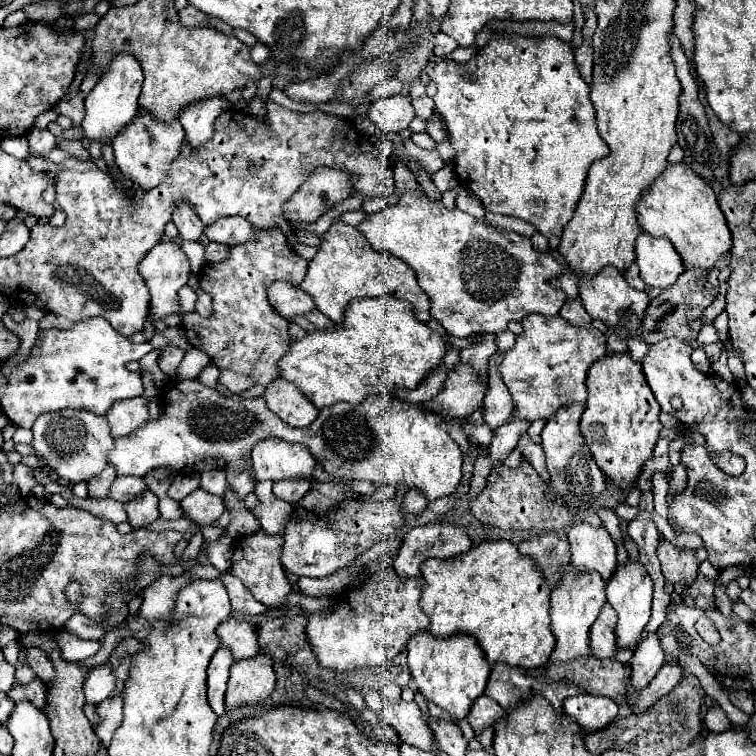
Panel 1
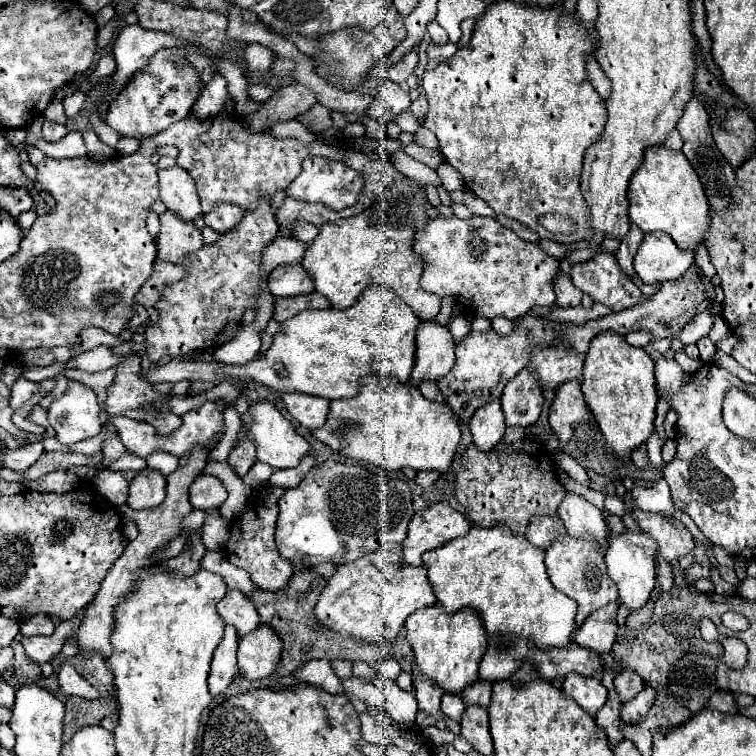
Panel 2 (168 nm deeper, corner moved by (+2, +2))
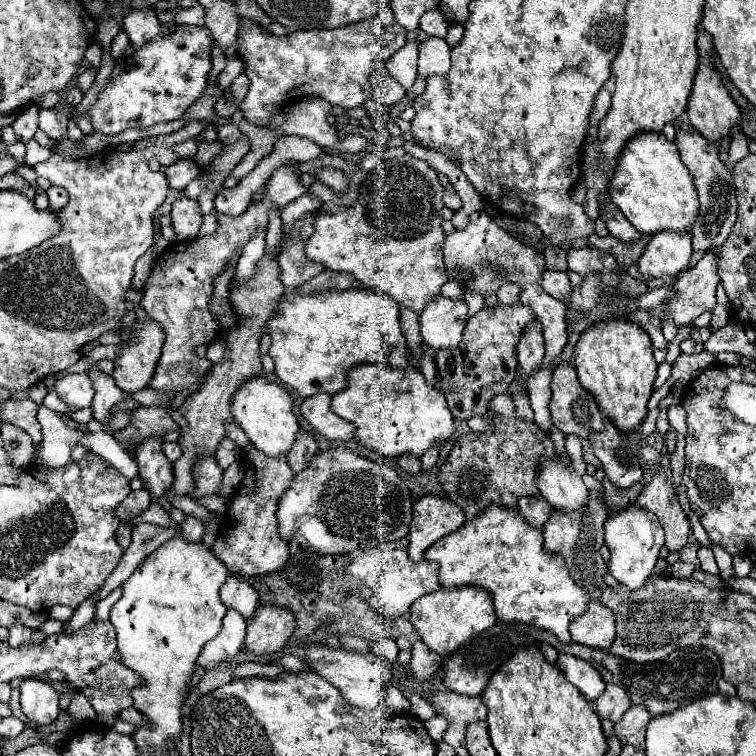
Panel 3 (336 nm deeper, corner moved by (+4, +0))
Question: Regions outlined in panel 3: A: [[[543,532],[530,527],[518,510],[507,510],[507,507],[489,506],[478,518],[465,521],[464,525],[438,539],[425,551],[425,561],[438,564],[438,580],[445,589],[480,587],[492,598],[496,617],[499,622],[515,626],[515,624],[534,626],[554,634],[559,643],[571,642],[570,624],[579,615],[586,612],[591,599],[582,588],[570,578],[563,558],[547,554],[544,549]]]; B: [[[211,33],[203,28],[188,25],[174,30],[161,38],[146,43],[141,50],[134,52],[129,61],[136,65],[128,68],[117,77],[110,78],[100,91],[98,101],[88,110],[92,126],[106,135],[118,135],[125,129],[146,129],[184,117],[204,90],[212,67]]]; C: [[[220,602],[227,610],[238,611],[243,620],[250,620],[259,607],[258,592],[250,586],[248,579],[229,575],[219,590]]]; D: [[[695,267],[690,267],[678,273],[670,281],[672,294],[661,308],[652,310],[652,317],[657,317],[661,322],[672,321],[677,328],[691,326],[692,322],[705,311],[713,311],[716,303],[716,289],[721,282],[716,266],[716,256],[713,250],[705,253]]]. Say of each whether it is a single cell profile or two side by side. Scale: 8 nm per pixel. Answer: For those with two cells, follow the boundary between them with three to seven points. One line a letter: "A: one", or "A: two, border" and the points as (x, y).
A: one
B: one
C: one
D: one

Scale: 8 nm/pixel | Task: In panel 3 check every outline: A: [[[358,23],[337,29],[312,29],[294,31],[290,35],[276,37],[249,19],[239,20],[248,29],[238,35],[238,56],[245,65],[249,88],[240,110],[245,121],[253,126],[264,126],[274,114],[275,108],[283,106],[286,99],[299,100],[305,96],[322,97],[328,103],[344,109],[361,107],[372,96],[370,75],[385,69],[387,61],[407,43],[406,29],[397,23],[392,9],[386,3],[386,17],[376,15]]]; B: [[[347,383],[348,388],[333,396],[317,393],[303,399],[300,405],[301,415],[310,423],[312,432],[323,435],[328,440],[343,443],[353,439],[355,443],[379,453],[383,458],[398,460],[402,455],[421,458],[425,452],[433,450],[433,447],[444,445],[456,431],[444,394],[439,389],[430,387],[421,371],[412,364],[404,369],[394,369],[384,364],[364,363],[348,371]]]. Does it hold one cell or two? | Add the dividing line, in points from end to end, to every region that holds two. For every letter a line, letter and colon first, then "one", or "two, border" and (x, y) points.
A: one
B: two, border (331, 396), (330, 408), (354, 426), (352, 438)

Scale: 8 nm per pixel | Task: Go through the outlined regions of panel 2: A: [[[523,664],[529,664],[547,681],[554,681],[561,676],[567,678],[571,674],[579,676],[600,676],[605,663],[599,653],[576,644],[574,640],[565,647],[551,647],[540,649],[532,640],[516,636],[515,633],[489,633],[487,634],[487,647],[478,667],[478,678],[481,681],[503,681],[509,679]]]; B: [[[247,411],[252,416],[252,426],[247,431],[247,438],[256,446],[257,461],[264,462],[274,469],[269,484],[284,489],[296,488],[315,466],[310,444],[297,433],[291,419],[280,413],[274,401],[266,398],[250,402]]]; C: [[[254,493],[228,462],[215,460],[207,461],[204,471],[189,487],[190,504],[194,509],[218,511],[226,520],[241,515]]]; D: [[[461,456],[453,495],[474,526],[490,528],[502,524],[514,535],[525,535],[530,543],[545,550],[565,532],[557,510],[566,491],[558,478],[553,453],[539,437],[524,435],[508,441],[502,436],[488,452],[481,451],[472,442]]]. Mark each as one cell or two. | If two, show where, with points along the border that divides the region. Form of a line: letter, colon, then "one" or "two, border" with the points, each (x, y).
A: one
B: two, border (310, 452), (295, 466), (276, 468), (274, 470)
C: two, border (202, 473), (213, 474), (221, 481), (225, 488), (227, 496), (218, 507), (218, 510)
D: two, border (556, 516), (535, 515), (527, 523), (525, 534)

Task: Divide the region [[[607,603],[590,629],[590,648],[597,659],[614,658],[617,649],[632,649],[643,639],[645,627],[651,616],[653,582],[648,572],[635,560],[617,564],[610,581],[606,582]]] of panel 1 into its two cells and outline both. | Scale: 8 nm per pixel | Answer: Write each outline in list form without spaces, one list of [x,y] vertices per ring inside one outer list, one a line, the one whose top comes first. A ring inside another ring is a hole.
[[[628,560],[626,564],[617,564],[616,571],[610,581],[606,582],[605,593],[608,604],[617,613],[615,626],[615,645],[617,649],[632,649],[643,639],[645,627],[651,616],[653,601],[653,582],[648,572],[635,560]]]
[[[607,603],[600,610],[598,618],[594,621],[590,629],[590,648],[593,657],[597,659],[610,659],[616,655],[615,626],[617,623],[617,613]]]

